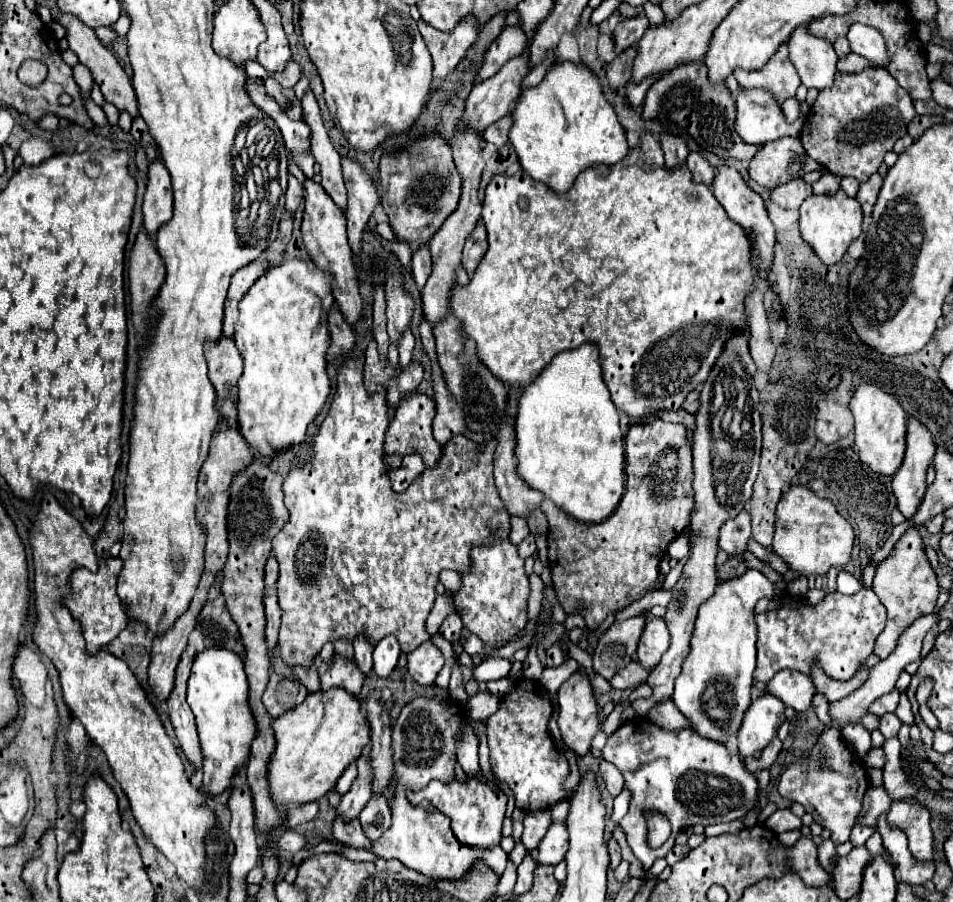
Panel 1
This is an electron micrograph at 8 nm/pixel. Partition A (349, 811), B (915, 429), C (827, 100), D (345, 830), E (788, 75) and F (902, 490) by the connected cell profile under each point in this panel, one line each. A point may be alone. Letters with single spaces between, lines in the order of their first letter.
A
B F
C
D
E

